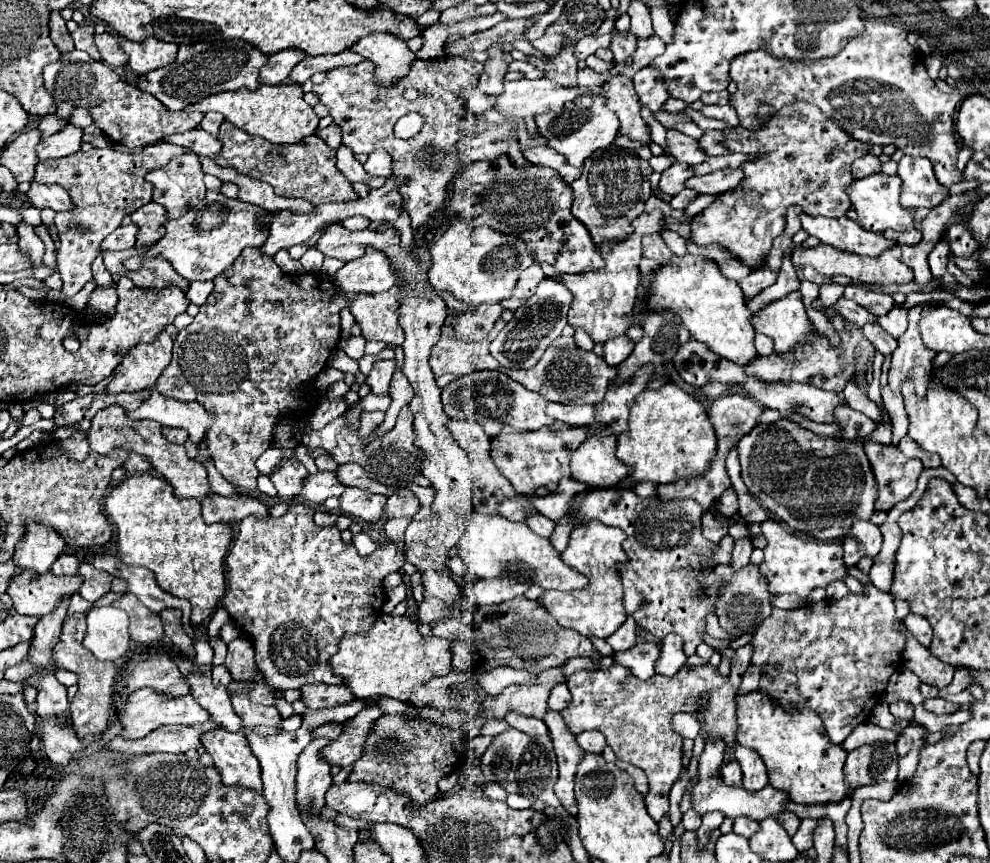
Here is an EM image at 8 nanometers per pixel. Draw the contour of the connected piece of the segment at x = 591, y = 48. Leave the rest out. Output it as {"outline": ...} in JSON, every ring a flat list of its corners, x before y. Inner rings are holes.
{"outline":[[608,33,608,35,602,35,602,37,582,37,578,43,576,43,576,47,574,47,574,53,576,53,576,57,580,59,580,61,584,61,588,55,592,55,596,49,600,49,600,47,608,47,610,45,610,39,612,39,612,33]]}

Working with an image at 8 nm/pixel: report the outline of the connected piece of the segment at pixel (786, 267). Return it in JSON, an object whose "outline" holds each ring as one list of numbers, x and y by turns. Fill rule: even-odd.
{"outline":[[788,247,786,249,786,255,784,255,784,261,782,261,782,267,778,271,778,281,774,285,770,285,768,289,764,289,760,295,756,295,750,303,748,303,748,309,752,313,760,311,764,305,768,305,770,301,776,301,796,289,800,289,800,281,798,281,798,275,796,275,796,269,792,265,792,249,794,247]]}

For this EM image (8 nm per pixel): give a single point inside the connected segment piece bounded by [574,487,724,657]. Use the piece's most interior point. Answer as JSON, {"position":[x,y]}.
{"position":[670,586]}

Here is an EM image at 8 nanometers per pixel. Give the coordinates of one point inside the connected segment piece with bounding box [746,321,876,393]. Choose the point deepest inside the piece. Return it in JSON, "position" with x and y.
{"position":[818,363]}

